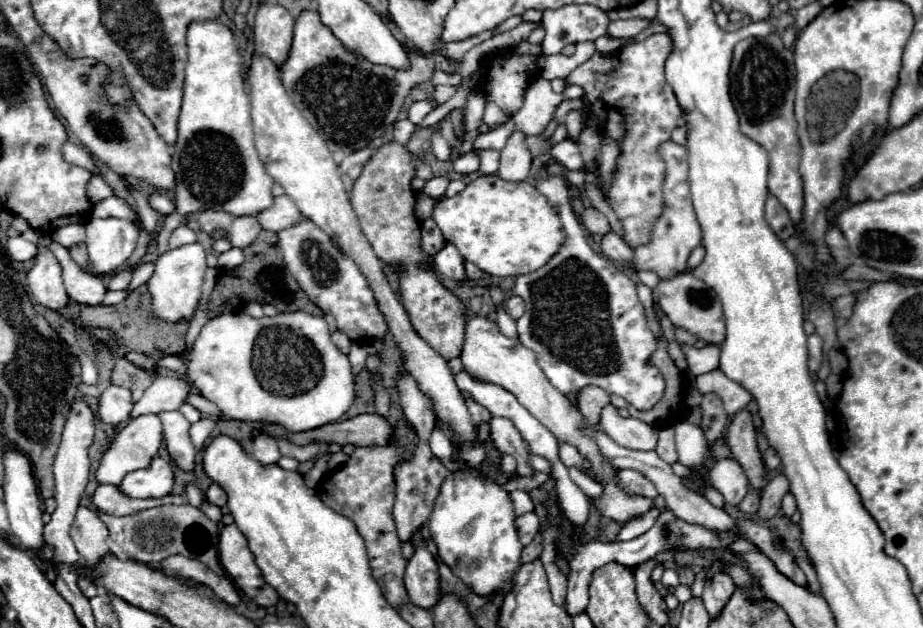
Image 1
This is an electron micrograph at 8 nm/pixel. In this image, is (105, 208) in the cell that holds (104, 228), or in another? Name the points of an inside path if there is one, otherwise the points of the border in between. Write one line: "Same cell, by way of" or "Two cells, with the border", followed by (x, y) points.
Two cells, with the border (90, 216), (94, 216), (97, 218), (125, 219), (131, 221), (141, 232)

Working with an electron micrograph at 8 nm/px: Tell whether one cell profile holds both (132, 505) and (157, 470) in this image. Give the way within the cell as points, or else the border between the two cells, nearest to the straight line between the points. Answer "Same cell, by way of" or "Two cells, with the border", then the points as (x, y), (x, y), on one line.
Two cells, with the border (120, 486), (120, 489), (126, 495), (129, 495), (129, 498), (162, 498), (173, 494)

